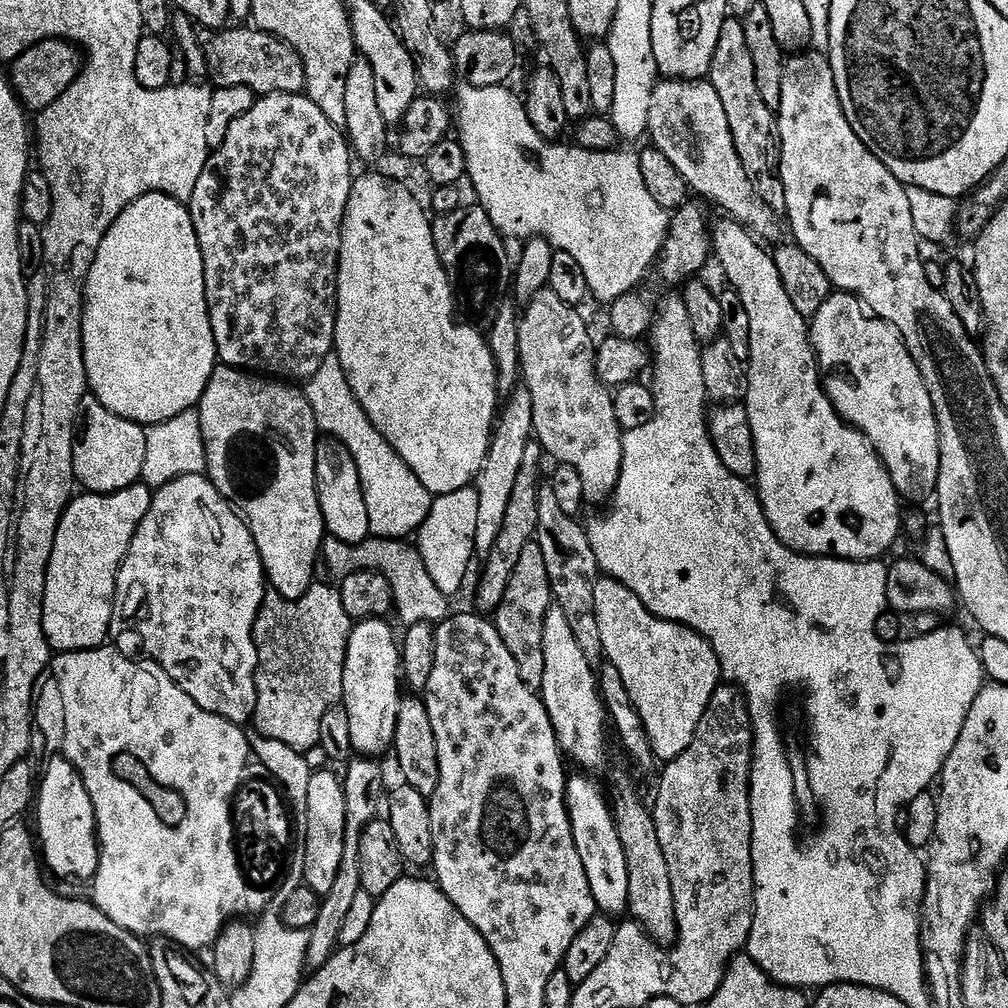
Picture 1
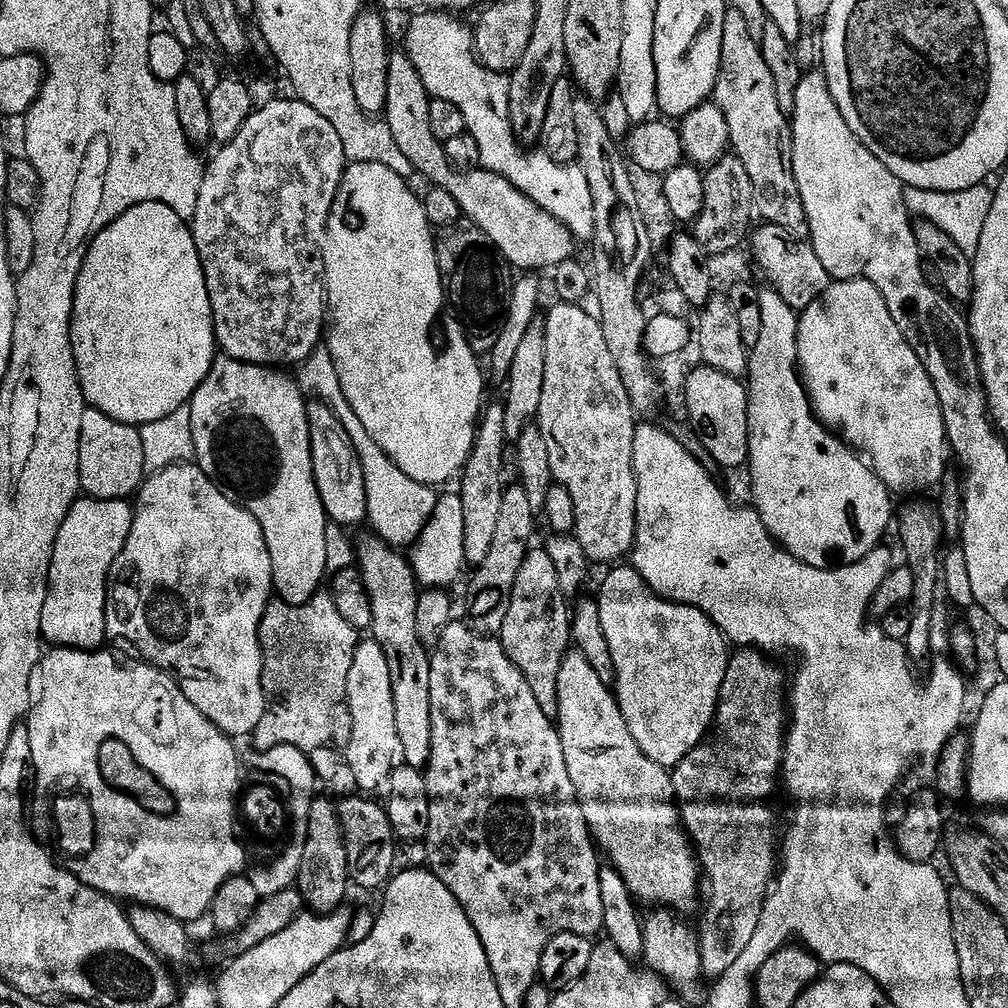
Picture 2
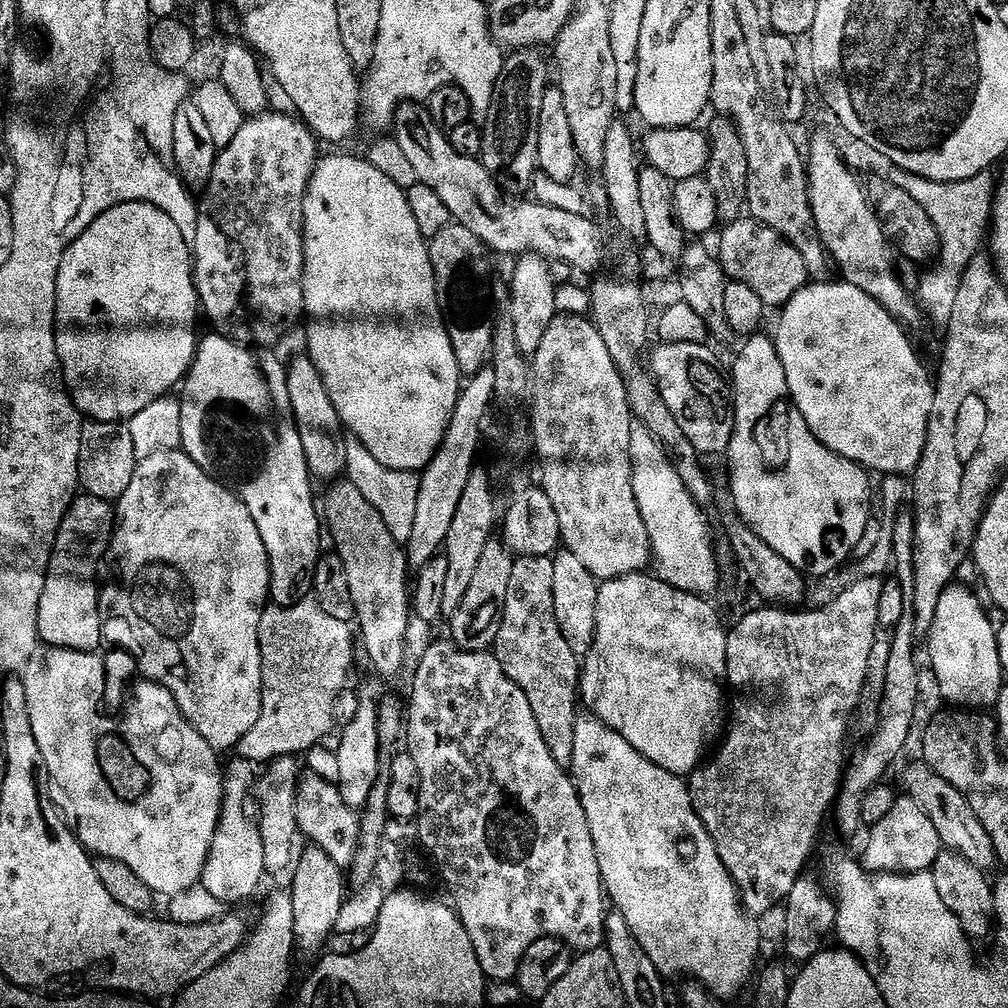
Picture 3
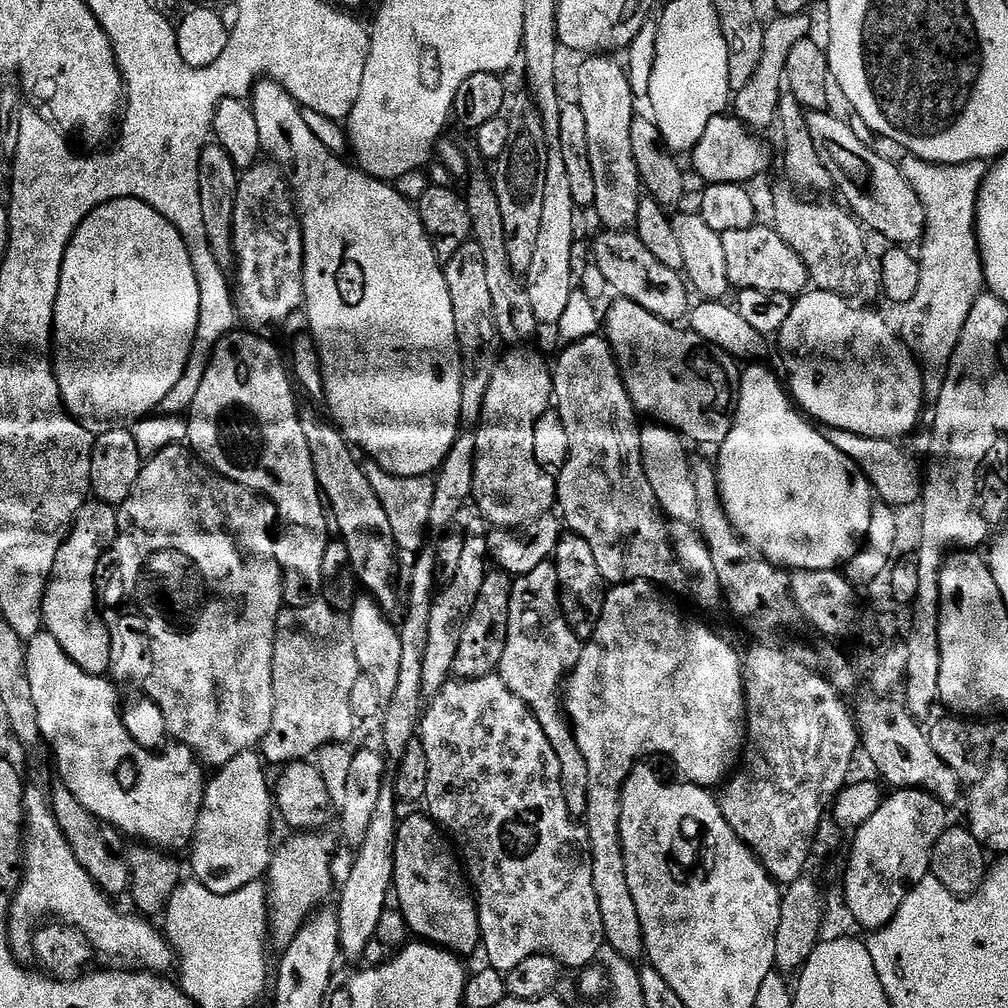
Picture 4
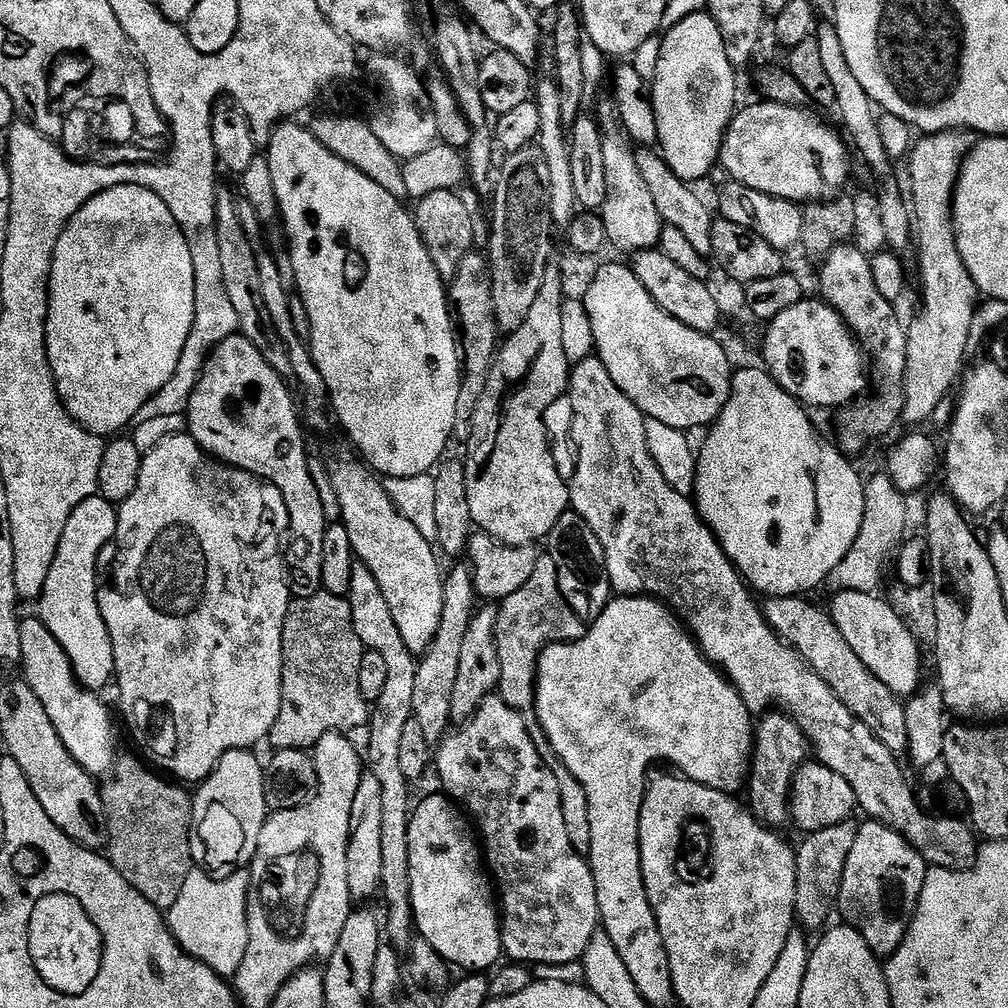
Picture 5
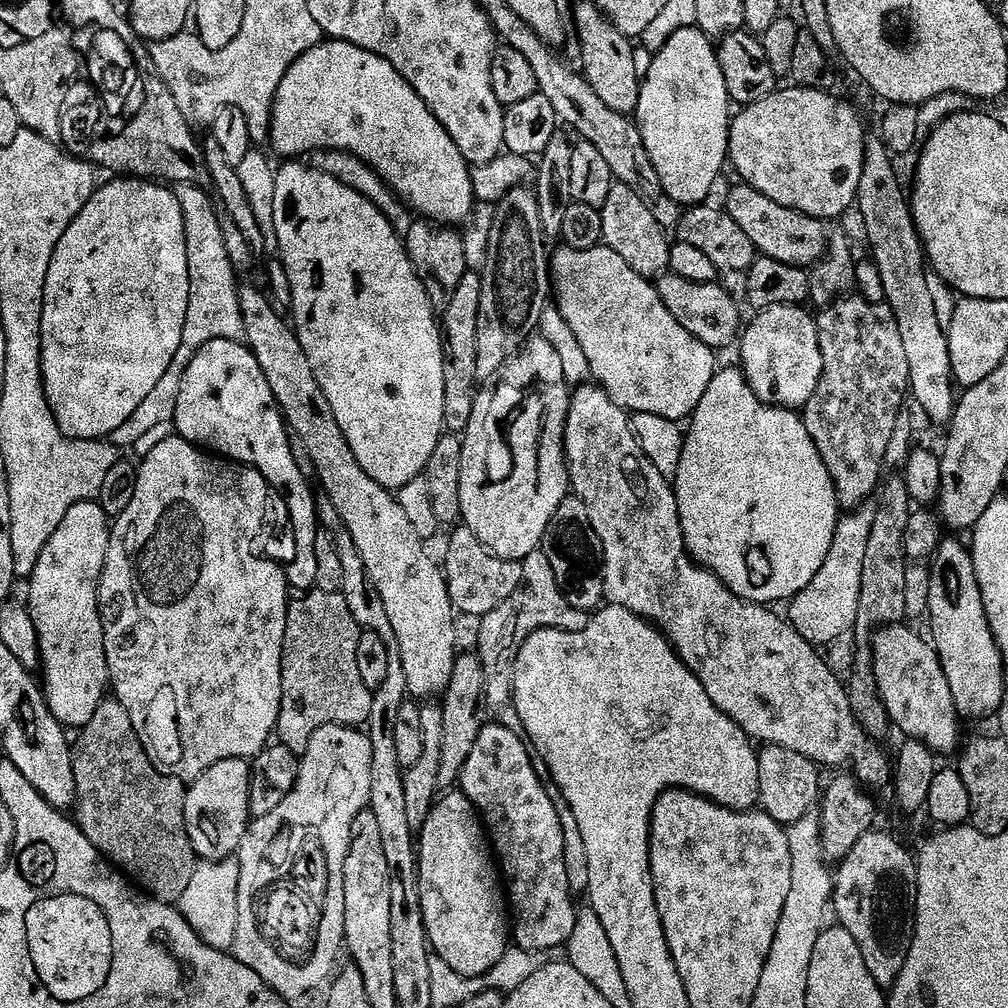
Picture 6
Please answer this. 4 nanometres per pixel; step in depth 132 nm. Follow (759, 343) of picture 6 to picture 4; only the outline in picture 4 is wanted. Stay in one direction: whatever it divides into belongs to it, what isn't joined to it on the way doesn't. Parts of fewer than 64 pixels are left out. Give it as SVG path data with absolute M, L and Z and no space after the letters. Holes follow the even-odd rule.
M808 290L793 303L790 318L786 318L786 322L780 327L778 339L780 339L780 356L784 359L785 370L788 371L786 384L790 389L790 395L798 405L799 411L811 417L817 425L836 427L838 430L850 431L852 434L862 435L866 438L886 439L895 442L900 440L899 436L908 436L915 430L916 423L920 420L920 411L923 410L924 403L926 403L922 365L912 355L912 351L909 350L907 344L900 339L897 329L893 325L891 328L878 313L871 312L868 308L859 308L856 302L853 302L847 296L839 296L823 290Z

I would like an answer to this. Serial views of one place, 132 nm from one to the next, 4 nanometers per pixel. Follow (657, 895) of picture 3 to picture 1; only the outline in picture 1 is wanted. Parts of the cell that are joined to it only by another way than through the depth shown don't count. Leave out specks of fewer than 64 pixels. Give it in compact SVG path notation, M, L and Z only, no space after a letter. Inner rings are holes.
M553 606L546 614L546 626L542 630L542 650L546 658L546 670L542 670L542 686L539 695L544 701L546 710L550 714L550 722L556 731L556 737L560 740L561 749L576 764L581 764L581 769L600 768L608 760L608 752L604 749L604 724L606 728L606 713L604 699L600 697L598 687L598 672L590 662L586 662L586 654L582 654L574 633L570 631L570 622L566 614L558 606Z

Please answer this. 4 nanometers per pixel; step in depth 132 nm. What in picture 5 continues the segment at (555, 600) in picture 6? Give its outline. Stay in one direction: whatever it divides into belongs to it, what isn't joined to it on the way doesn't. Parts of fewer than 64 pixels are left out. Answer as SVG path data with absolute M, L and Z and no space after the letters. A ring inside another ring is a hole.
M541 554L534 566L534 574L530 574L526 586L522 586L522 590L510 594L510 598L503 600L496 614L496 646L498 648L498 666L500 667L498 695L506 702L506 706L510 706L510 710L519 714L522 722L526 722L530 726L536 724L534 679L536 663L540 660L541 654L551 644L571 644L574 640L581 640L585 631L585 621L576 617L562 598L558 586L558 570L554 570L554 562L547 554Z

